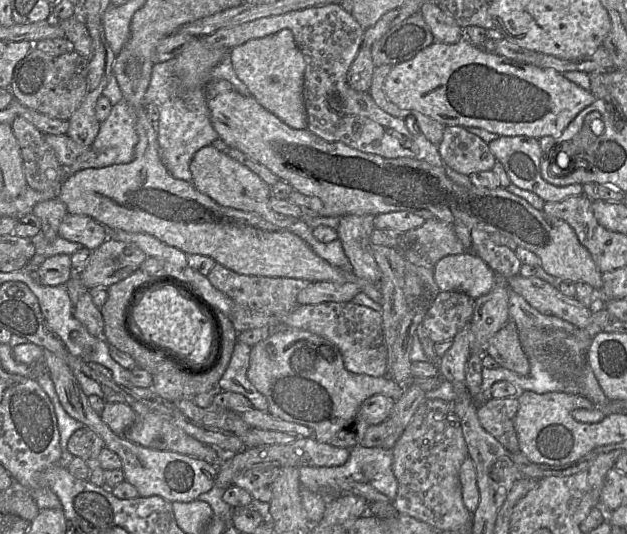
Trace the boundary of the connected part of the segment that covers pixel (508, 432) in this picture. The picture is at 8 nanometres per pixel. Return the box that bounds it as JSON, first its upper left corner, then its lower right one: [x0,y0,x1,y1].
[477,397,520,454]

